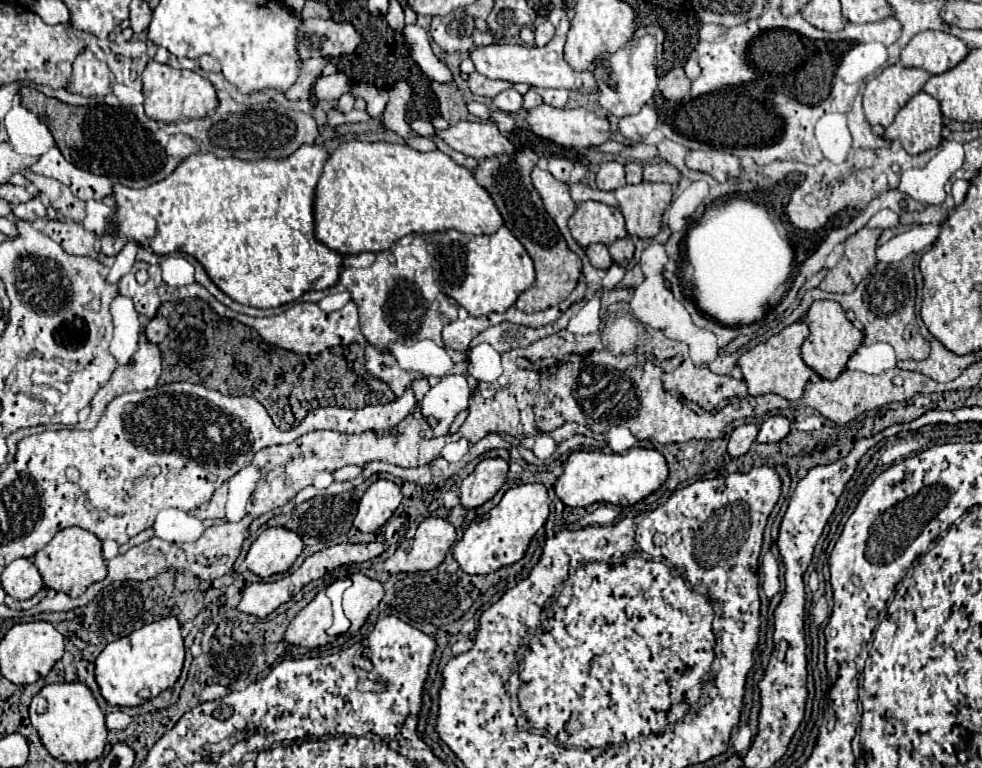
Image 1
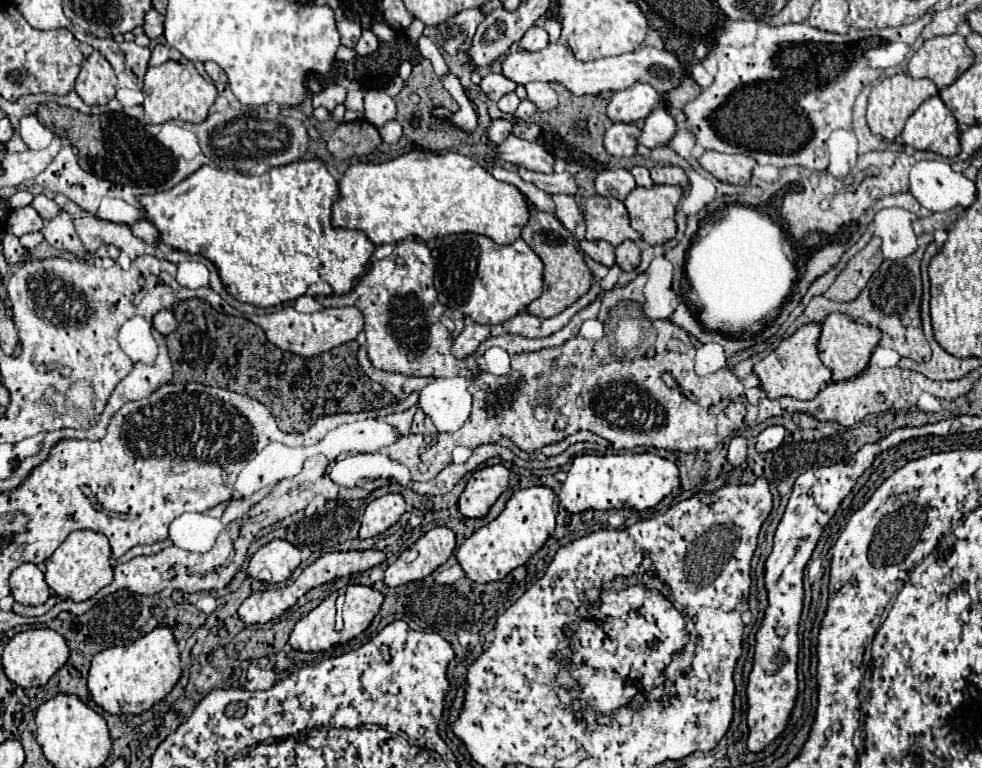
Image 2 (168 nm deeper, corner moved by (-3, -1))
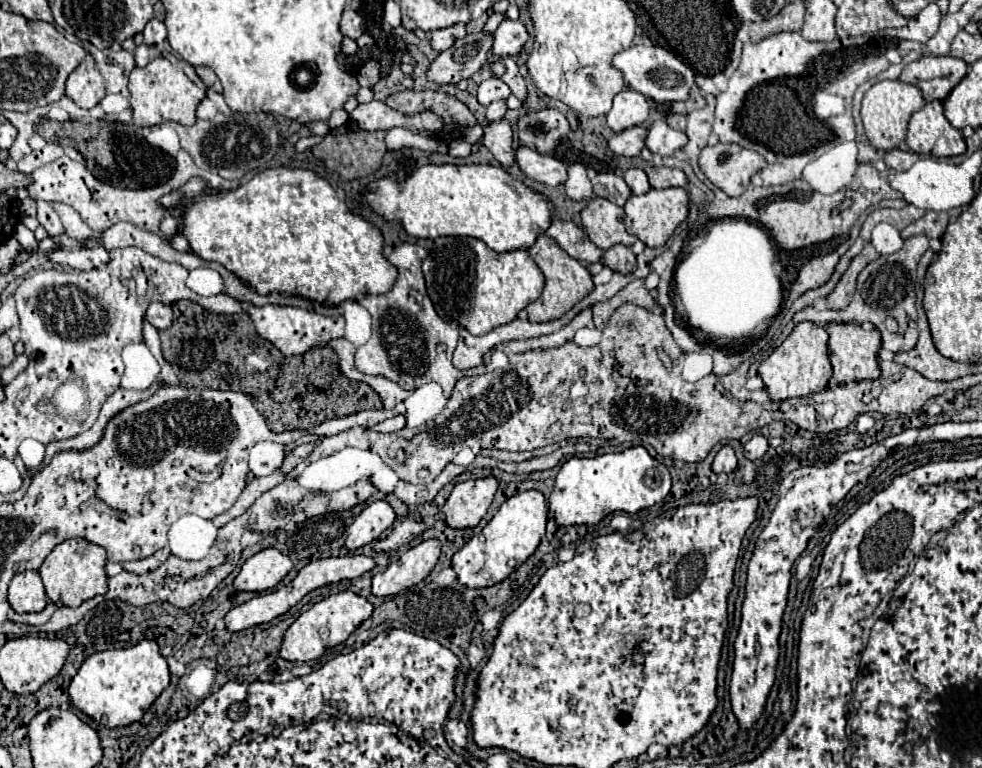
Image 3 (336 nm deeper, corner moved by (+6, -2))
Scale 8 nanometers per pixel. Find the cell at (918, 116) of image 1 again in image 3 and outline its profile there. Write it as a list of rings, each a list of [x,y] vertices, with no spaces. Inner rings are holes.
[[[930,101],[912,113],[906,131],[910,151],[932,157],[954,157],[966,151],[962,131],[954,129],[944,117],[942,101]]]

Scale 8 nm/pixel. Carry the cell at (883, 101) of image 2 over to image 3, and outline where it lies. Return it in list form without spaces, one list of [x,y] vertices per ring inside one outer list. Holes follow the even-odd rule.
[[[878,81],[874,83],[862,99],[862,123],[866,129],[866,137],[870,141],[872,147],[882,149],[882,151],[890,151],[894,147],[900,145],[900,141],[904,141],[906,137],[906,123],[910,119],[910,115],[918,109],[922,109],[922,105],[926,105],[926,99],[922,97],[922,91],[916,85],[910,83],[902,83],[902,81]]]

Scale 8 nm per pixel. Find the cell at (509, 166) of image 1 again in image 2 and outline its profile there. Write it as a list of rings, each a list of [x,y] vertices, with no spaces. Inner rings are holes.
[[[531,206],[531,220],[527,228],[523,228],[523,240],[531,246],[531,250],[543,260],[545,264],[545,282],[543,282],[543,294],[533,300],[527,306],[527,312],[537,318],[551,318],[561,314],[565,308],[569,308],[575,300],[579,300],[583,294],[591,288],[591,270],[587,268],[583,254],[577,250],[573,234],[563,228],[563,224],[557,220],[555,214],[539,212],[535,206]]]

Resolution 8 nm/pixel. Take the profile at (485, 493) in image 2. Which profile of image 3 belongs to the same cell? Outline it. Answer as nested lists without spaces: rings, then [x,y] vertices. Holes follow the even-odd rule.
[[[494,475],[456,483],[442,509],[446,525],[454,529],[476,527],[480,519],[486,515],[488,507],[492,505],[496,487],[498,481]]]

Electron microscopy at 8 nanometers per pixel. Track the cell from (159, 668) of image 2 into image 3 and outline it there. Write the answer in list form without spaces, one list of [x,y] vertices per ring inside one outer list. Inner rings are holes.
[[[144,639],[128,649],[110,649],[90,655],[76,677],[72,679],[68,693],[70,701],[88,717],[104,727],[124,727],[140,721],[148,707],[170,683],[170,669],[160,655],[160,647],[154,639]]]

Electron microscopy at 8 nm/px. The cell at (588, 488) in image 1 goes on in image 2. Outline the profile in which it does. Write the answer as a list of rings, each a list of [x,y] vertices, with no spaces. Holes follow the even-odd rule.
[[[617,454],[617,456],[577,456],[567,472],[559,494],[559,506],[571,514],[587,510],[647,510],[657,506],[667,494],[679,486],[679,470],[675,462],[669,462],[657,454]]]

